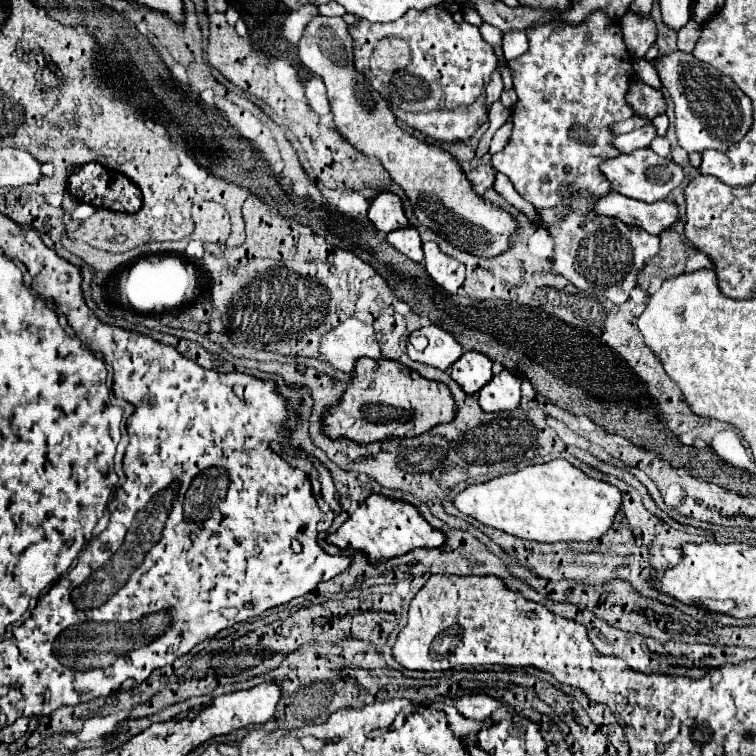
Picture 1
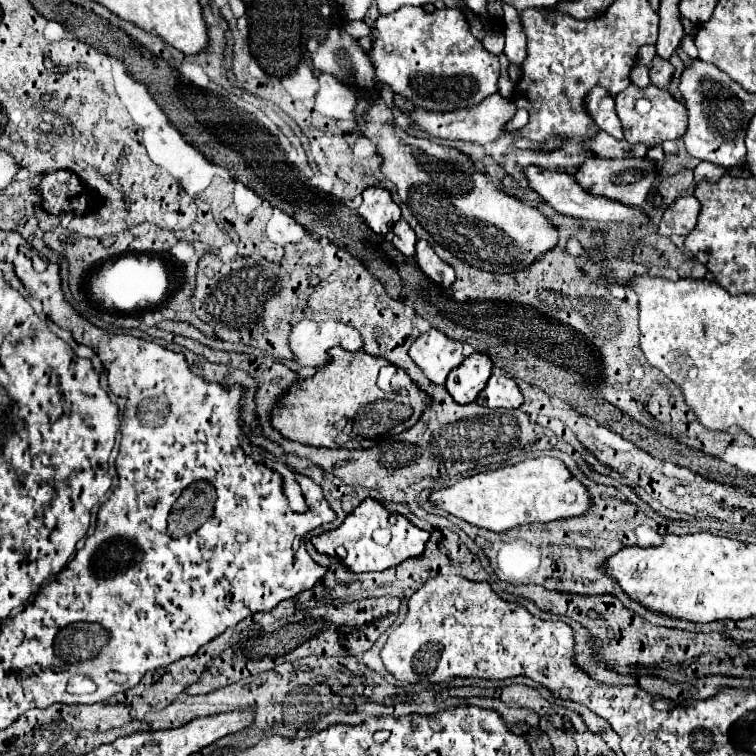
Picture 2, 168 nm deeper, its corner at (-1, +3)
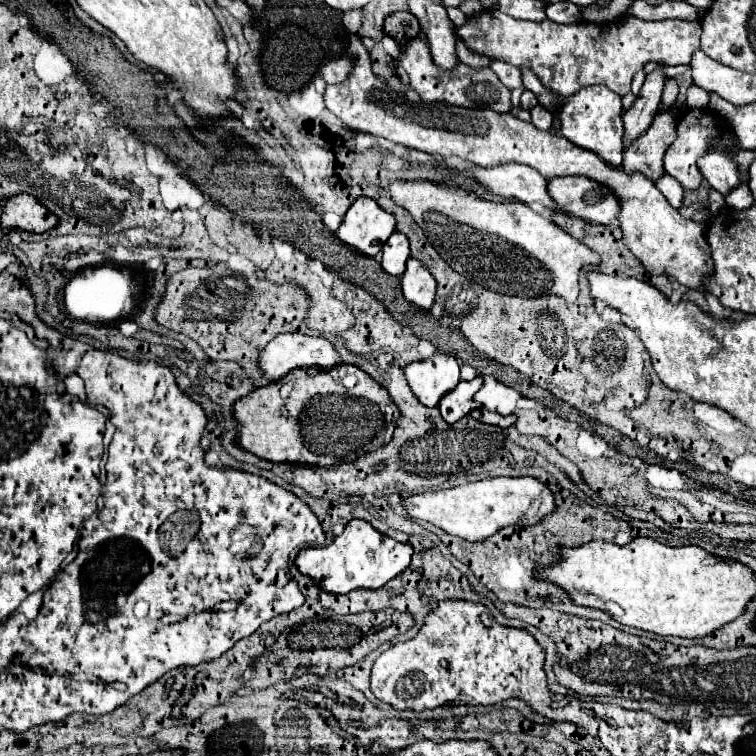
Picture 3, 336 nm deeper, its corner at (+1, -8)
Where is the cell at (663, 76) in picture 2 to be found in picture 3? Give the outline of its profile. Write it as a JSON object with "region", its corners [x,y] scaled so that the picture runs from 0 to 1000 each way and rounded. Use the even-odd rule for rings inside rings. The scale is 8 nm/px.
{"region":[[[881,106],[878,111],[878,124],[876,124],[876,140],[889,140],[897,130],[897,111],[894,106]]]}

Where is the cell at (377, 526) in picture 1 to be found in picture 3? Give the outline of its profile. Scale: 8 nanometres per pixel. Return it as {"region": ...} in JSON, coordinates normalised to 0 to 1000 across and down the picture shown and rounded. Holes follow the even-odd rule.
{"region":[[[466,688],[458,693],[455,704],[442,712],[437,722],[397,728],[389,746],[397,754],[397,759],[413,765],[429,783],[460,786],[471,778],[505,778],[513,767],[519,767],[521,762],[540,751],[545,730],[548,728],[540,720],[532,720],[521,712],[503,706],[487,690]]]}

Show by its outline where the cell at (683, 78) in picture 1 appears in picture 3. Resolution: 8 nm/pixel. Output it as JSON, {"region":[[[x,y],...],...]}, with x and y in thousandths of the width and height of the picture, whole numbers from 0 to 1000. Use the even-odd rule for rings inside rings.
{"region":[[[944,185],[937,204],[926,209],[926,225],[931,235],[939,241],[939,246],[950,251],[955,259],[979,246],[974,217],[968,214],[968,206],[958,201],[952,185]]]}

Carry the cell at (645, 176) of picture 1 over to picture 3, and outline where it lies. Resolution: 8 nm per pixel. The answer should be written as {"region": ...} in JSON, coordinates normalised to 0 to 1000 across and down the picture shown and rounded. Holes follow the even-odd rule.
{"region":[[[738,233],[725,241],[725,257],[735,267],[738,275],[751,280],[754,286],[770,288],[780,296],[804,296],[812,288],[817,288],[820,270],[815,259],[796,243],[786,243],[783,238],[775,238],[772,233]]]}

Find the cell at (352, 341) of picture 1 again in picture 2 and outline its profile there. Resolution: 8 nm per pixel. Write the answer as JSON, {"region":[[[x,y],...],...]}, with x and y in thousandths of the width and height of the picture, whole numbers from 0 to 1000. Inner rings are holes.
{"region":[[[397,425],[384,443],[384,462],[402,485],[429,485],[437,478],[434,464],[452,459],[466,467],[481,464],[479,443],[471,433],[452,425]]]}

